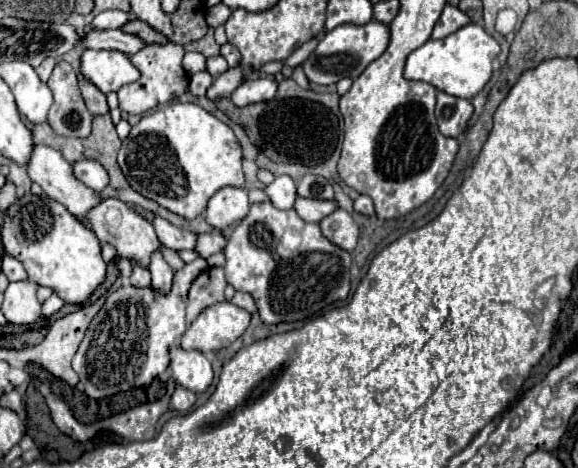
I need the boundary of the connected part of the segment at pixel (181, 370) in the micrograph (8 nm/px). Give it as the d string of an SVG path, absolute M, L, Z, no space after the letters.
M179 346L169 348L171 376L173 380L193 392L205 392L213 382L211 362L197 350L183 350Z

